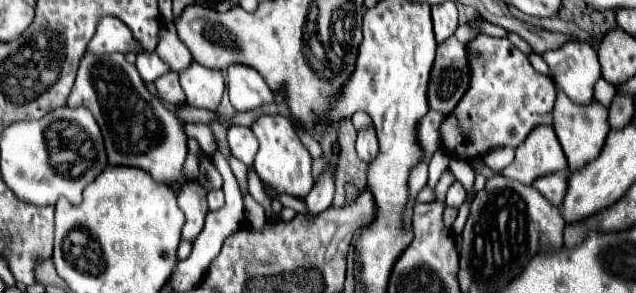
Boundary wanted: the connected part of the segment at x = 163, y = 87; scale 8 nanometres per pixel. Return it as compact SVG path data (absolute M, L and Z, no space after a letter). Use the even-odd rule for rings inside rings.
M176 71L164 73L164 77L156 79L154 85L156 85L156 91L158 91L160 99L166 101L166 103L176 105L176 103L182 103L182 101L186 99L186 97L184 97L184 91L182 91L182 87L180 87L178 73L176 73Z

